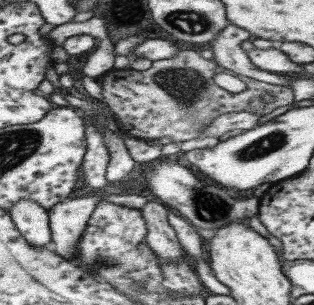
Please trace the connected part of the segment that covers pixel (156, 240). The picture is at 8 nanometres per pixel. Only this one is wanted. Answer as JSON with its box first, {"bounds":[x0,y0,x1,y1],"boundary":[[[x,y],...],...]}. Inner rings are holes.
{"bounds":[139,199,183,262],"boundary":[[[151,199],[139,212],[146,223],[146,234],[144,242],[148,248],[157,256],[175,262],[183,256],[182,247],[174,235],[172,227],[166,221],[168,208],[155,199]]]}

